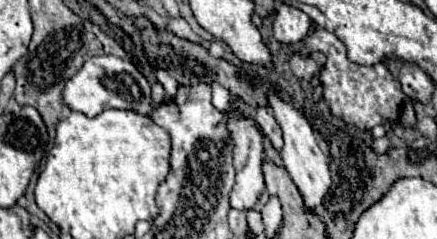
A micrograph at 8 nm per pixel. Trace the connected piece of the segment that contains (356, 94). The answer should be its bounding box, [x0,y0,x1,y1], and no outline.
[301,29,407,129]

